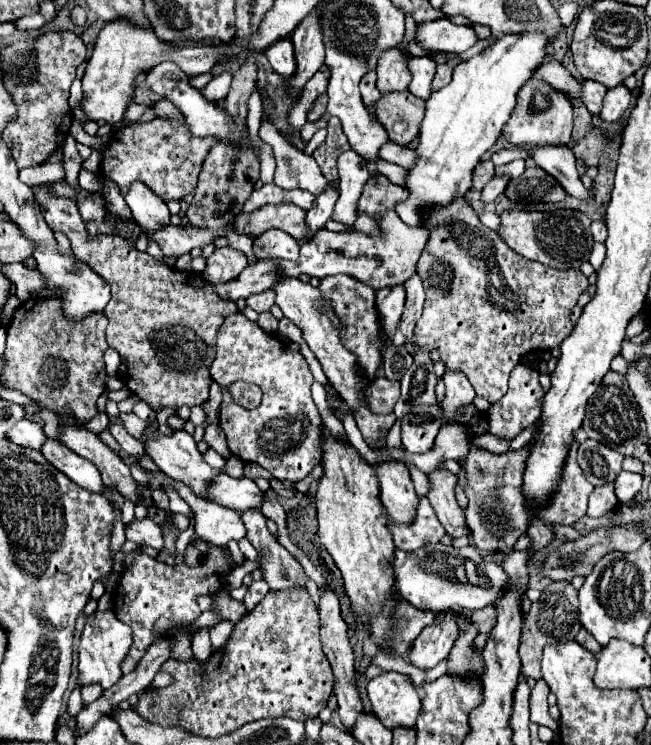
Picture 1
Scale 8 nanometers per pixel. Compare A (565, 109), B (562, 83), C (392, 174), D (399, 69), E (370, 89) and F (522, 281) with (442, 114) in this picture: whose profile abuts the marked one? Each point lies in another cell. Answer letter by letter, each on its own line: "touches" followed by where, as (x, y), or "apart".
A: touches (514, 105)
B: touches (535, 70)
C: touches (407, 177)
D: apart
E: apart
F: touches (437, 204)

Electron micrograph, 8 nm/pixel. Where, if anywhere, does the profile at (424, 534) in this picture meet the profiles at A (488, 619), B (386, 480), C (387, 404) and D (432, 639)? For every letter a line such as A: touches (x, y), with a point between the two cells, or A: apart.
A: apart
B: touches (409, 520)
C: apart
D: apart

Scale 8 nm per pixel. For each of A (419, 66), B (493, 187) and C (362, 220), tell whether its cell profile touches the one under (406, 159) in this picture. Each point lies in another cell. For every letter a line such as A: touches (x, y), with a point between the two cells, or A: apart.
A: apart
B: apart
C: apart

